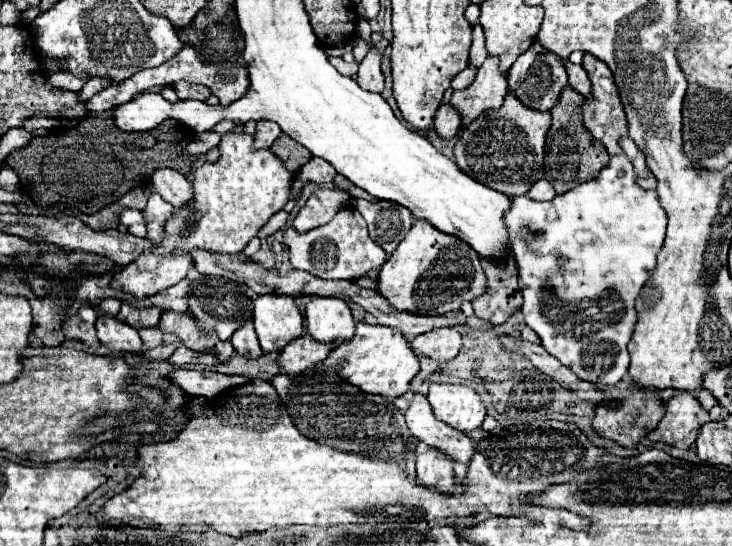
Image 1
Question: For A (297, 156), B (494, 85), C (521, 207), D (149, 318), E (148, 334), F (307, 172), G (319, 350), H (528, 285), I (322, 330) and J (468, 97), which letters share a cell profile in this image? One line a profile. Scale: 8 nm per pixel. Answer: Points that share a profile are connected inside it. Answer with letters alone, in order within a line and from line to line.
A
B J
C H
D
E
F
G
I

